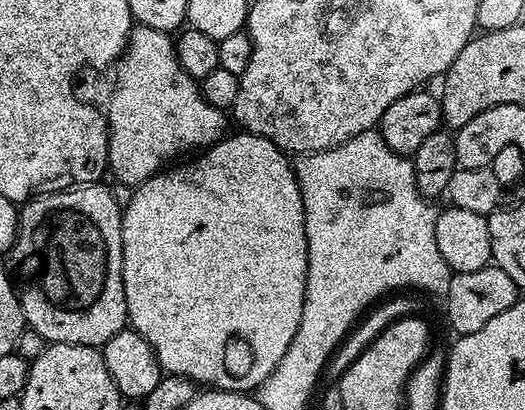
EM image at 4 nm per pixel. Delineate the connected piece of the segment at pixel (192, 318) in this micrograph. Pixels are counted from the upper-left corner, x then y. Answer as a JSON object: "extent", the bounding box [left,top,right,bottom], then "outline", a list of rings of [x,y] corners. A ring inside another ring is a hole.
{"extent":[120,130,308,393],"outline":[[[240,130],[237,133],[237,136],[225,135],[224,139],[203,149],[192,158],[197,160],[192,160],[189,164],[177,163],[167,170],[157,172],[133,191],[128,204],[123,205],[120,217],[122,266],[128,324],[135,332],[142,334],[146,342],[150,342],[161,369],[167,375],[185,376],[197,385],[207,386],[212,390],[251,393],[259,389],[262,381],[276,369],[278,362],[282,362],[282,354],[286,354],[290,342],[294,342],[294,334],[298,334],[298,322],[302,322],[302,306],[306,294],[308,247],[306,214],[293,161],[274,142],[255,136],[252,132]]]}

